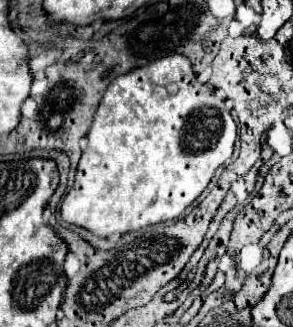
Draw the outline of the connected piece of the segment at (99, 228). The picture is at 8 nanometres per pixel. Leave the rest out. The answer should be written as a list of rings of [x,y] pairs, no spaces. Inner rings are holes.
[[[174,53],[174,55],[166,55],[162,59],[156,59],[156,61],[148,63],[148,65],[144,65],[144,67],[136,67],[134,71],[128,71],[128,73],[116,77],[108,85],[108,89],[106,89],[106,93],[104,93],[104,97],[102,97],[102,101],[98,105],[98,111],[94,115],[94,123],[92,123],[92,127],[88,131],[88,149],[82,153],[82,159],[78,163],[74,185],[72,185],[72,189],[68,191],[68,195],[62,201],[60,215],[62,215],[64,221],[74,223],[74,225],[80,225],[80,227],[86,227],[90,233],[94,233],[98,237],[124,235],[124,233],[138,231],[138,229],[148,227],[148,225],[156,225],[156,223],[162,223],[162,221],[172,221],[196,197],[200,197],[200,193],[208,187],[210,179],[214,177],[216,169],[230,161],[232,151],[234,151],[236,137],[238,137],[238,129],[236,129],[236,123],[234,123],[234,119],[230,115],[230,109],[226,109],[224,101],[216,97],[216,89],[214,87],[206,87],[206,85],[198,83],[196,73],[192,71],[192,63],[190,63],[188,57],[184,57],[180,53]]]

